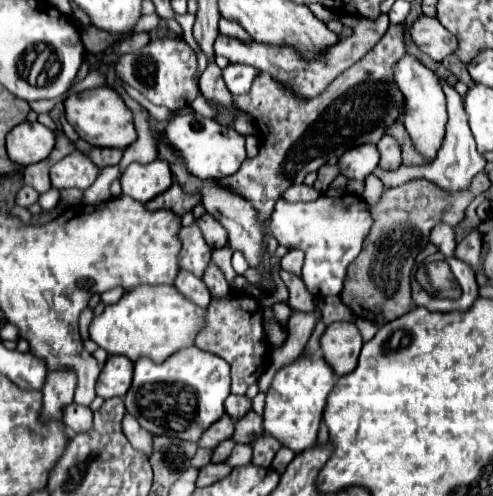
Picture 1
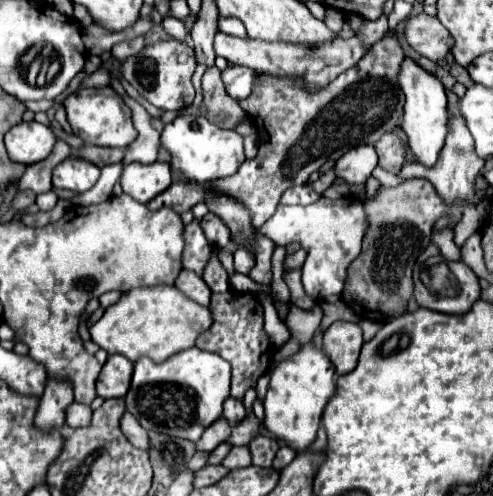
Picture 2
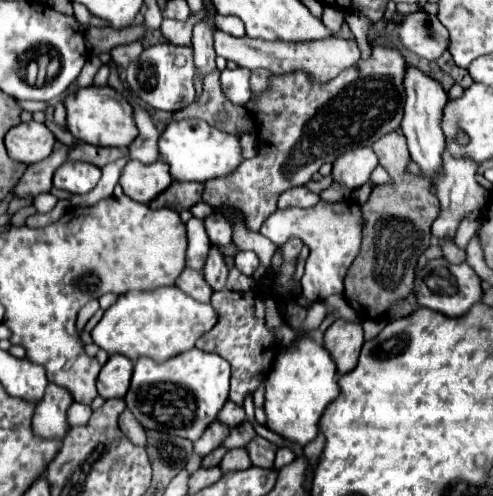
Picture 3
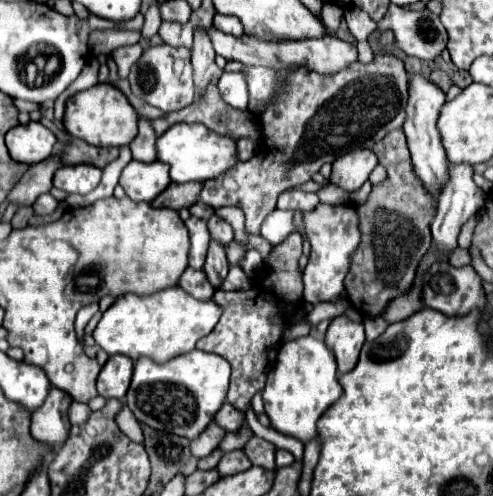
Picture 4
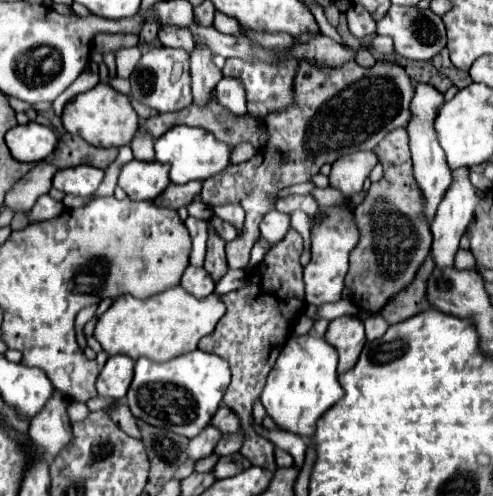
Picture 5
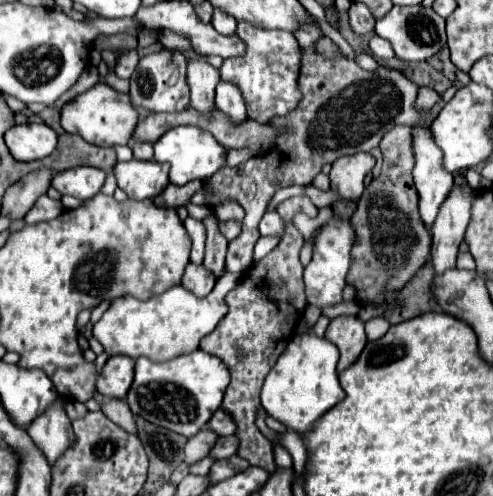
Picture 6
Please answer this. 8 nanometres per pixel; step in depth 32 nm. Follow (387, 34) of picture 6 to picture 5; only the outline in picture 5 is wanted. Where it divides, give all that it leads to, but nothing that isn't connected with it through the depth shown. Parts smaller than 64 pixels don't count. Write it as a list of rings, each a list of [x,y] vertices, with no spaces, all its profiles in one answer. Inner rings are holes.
[[[392,6],[388,14],[376,24],[376,34],[390,36],[394,40],[396,54],[408,60],[430,60],[446,46],[444,22],[430,8],[418,10],[416,6]]]

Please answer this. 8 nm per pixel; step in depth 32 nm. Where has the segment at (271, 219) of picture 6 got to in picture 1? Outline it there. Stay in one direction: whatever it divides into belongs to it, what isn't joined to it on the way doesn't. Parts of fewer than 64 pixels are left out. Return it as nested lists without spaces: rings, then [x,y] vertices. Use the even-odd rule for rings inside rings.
[[[344,194],[336,200],[328,200],[328,196],[320,196],[318,200],[308,202],[308,204],[300,204],[300,202],[298,204],[288,204],[288,202],[284,202],[282,197],[276,202],[276,208],[274,208],[272,222],[270,222],[268,230],[278,240],[278,244],[294,246],[294,248],[304,250],[306,258],[304,258],[304,266],[302,266],[302,282],[306,284],[308,292],[314,298],[318,298],[320,292],[322,292],[322,296],[332,296],[332,294],[342,292],[342,282],[346,278],[346,268],[360,254],[364,236],[368,234],[368,228],[372,226],[372,218],[368,216],[366,204],[362,200],[364,198],[360,198],[356,194]]]

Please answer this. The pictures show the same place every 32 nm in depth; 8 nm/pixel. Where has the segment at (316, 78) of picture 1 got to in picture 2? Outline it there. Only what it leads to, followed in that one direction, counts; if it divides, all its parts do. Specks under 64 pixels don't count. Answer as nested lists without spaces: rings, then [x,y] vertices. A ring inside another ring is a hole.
[[[382,16],[376,22],[366,20],[360,36],[352,36],[348,40],[336,36],[336,38],[322,42],[322,44],[320,42],[318,44],[264,42],[264,40],[252,40],[252,38],[234,38],[234,36],[228,36],[224,32],[218,32],[216,40],[214,40],[214,50],[218,56],[226,58],[232,64],[250,66],[254,70],[262,70],[262,72],[268,72],[272,76],[304,76],[308,90],[316,90],[316,88],[322,88],[324,84],[332,82],[344,70],[352,68],[364,56],[366,48],[370,48],[372,44],[376,44],[384,36],[386,28],[388,28],[388,20],[386,20],[386,16]]]

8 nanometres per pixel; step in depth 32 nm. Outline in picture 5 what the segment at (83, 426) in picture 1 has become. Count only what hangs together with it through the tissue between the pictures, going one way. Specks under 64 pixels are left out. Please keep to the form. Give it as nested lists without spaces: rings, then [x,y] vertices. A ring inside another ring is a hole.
[[[70,402],[70,404],[68,404],[68,416],[70,416],[72,422],[74,422],[74,420],[84,420],[84,416],[86,416],[88,412],[90,412],[88,406],[82,404],[82,402]]]

